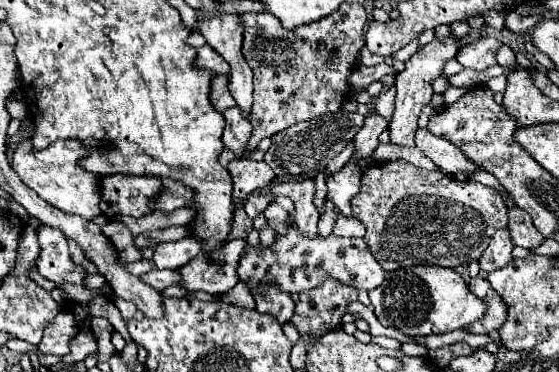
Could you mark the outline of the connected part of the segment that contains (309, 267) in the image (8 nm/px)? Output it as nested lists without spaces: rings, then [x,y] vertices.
[[[291,226],[287,228],[285,236],[277,238],[269,248],[253,248],[247,244],[239,260],[237,276],[239,282],[247,284],[251,294],[259,284],[279,284],[279,288],[283,288],[287,294],[301,294],[327,280],[337,280],[357,290],[373,290],[385,280],[385,270],[371,256],[363,238],[339,238],[335,234],[329,234],[327,238],[321,234],[307,238],[303,232],[299,232],[299,228]]]

